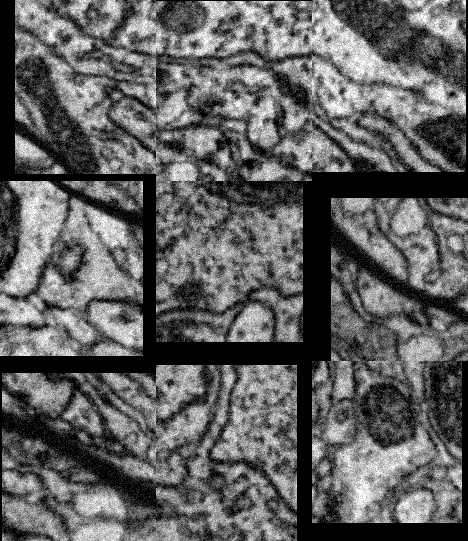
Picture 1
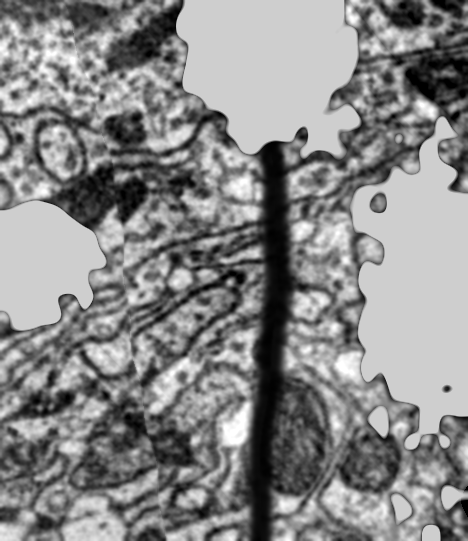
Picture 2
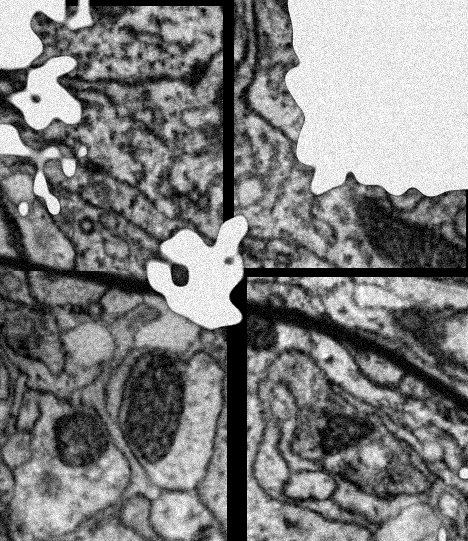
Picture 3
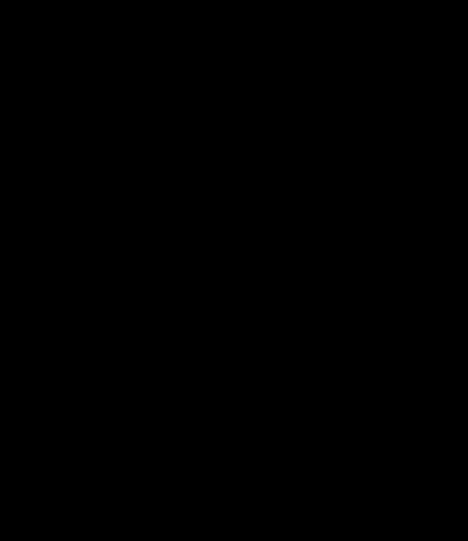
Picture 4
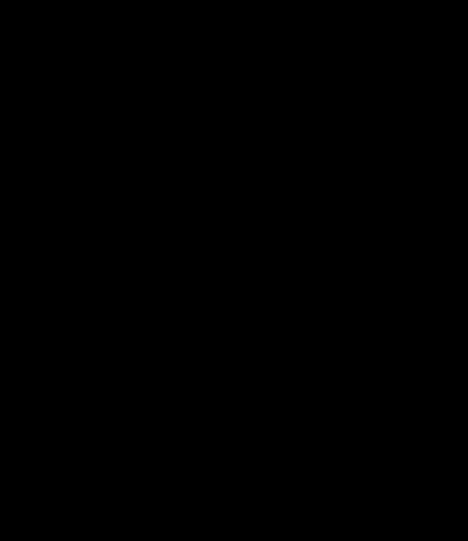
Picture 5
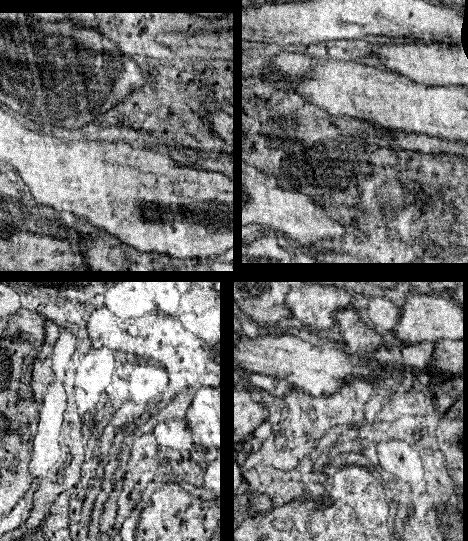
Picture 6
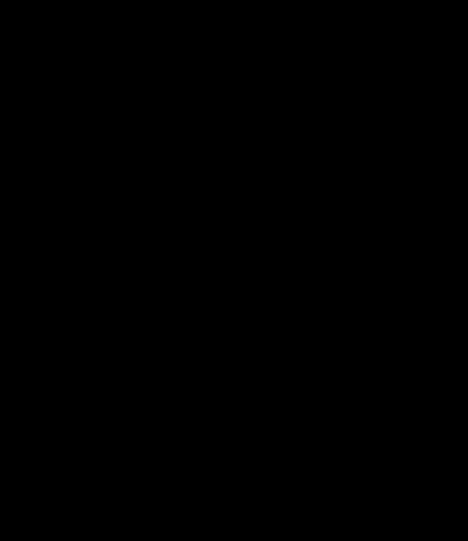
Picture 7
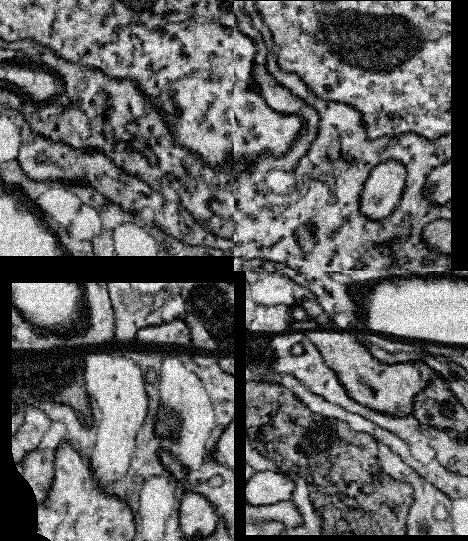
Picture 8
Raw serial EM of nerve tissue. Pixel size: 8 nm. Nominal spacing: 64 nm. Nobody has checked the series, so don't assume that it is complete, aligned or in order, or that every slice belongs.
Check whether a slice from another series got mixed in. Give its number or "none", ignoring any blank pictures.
6

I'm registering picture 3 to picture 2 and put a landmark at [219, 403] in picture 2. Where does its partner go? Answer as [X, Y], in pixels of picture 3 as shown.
[299, 380]

